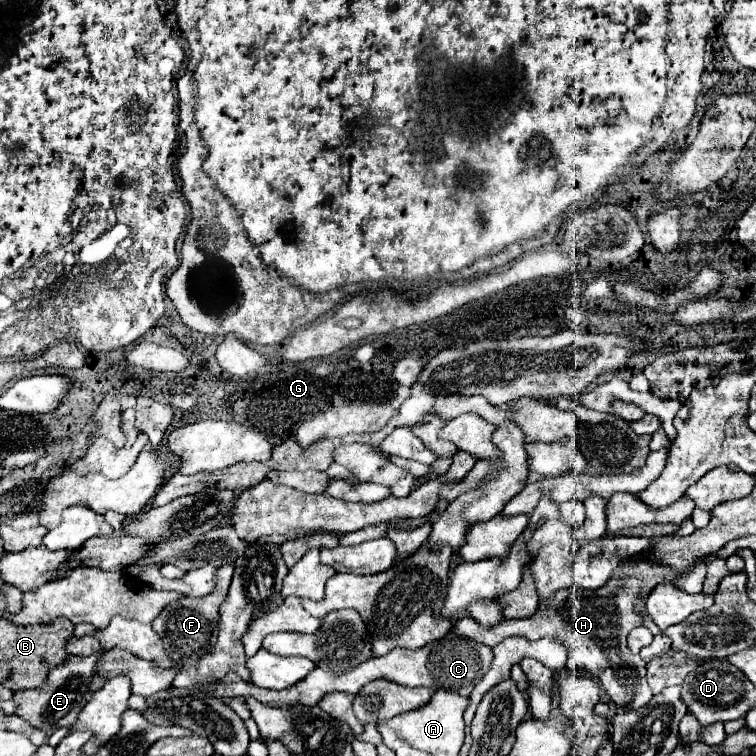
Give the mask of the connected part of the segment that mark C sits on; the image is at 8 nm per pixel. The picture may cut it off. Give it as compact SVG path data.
M448 632L444 638L434 640L432 644L426 644L424 648L418 648L418 650L394 648L392 652L388 652L388 656L368 658L366 662L362 662L360 666L356 666L348 672L332 674L328 670L314 668L310 672L310 676L306 676L300 684L296 684L288 690L278 690L278 692L276 690L264 690L264 688L256 688L254 684L246 684L236 676L226 676L218 684L214 684L214 694L218 698L252 696L258 702L270 704L270 706L282 706L282 704L316 706L318 700L322 700L326 694L346 692L346 694L356 696L364 684L378 680L378 678L384 678L384 680L392 680L400 686L432 686L432 688L442 688L442 690L452 690L452 692L458 690L458 694L470 696L476 682L480 682L480 676L484 676L484 672L488 672L490 662L492 662L492 648L478 644L474 640L468 640L464 636L456 636L454 632Z

